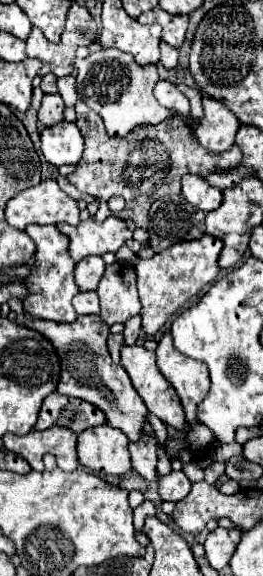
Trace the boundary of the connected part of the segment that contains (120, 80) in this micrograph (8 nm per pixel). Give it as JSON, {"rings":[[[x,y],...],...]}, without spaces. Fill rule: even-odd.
{"rings":[[[100,49],[96,53],[90,53],[86,59],[78,59],[76,69],[76,81],[80,87],[78,93],[102,117],[110,137],[126,137],[134,127],[158,125],[160,121],[170,117],[170,113],[166,113],[166,109],[162,109],[152,95],[154,85],[160,81],[156,65],[138,67],[134,57],[118,49]],[[84,87],[90,87],[92,93],[84,93]]]}

